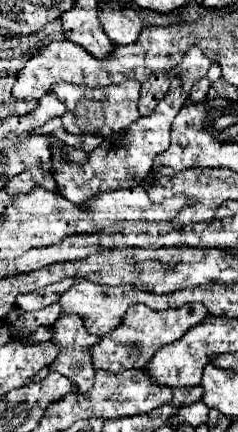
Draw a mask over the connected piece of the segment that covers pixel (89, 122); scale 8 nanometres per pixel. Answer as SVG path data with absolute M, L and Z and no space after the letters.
M123 81L105 87L61 83L61 85L53 85L51 89L51 93L57 93L59 101L65 103L67 107L67 113L63 115L65 131L73 135L99 135L99 137L113 137L115 133L127 129L131 123L135 123L141 117L137 111L139 91L141 91L139 81Z

